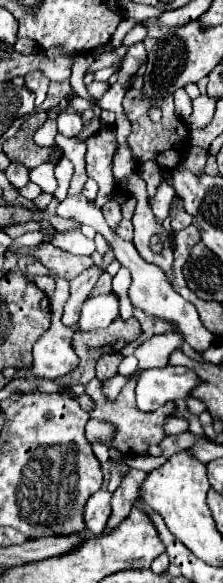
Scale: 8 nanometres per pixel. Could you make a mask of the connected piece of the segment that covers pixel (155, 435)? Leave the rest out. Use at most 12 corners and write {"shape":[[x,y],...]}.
{"shape":[[97,378],[85,386],[91,416],[117,424],[117,450],[139,456],[163,440],[175,404],[149,414],[135,406],[135,378],[115,402]]}

